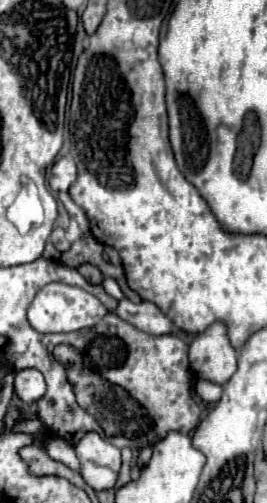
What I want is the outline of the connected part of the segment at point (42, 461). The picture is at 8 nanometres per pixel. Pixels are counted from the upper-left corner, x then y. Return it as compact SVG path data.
M36 444L20 448L18 454L28 464L28 470L30 470L32 476L60 476L60 478L66 478L66 480L68 480L68 476L72 476L76 486L82 484L82 476L78 472L66 468L60 462L54 462L52 458L48 458L46 450L40 450L40 446L36 446Z

